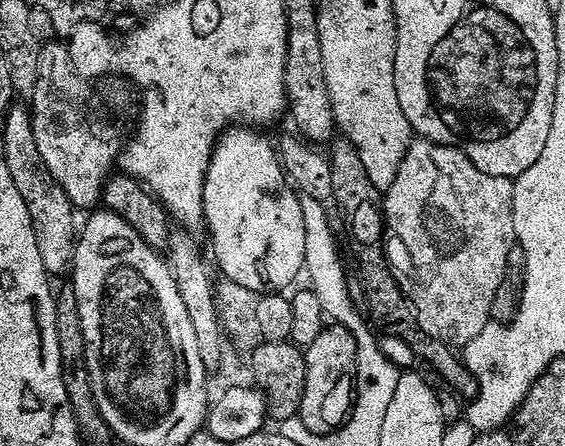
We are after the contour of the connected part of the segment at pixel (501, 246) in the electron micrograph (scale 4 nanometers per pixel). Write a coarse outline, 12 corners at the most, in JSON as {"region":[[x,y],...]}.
{"region":[[412,140],[382,194],[419,325],[462,347],[516,248],[513,181]]}

